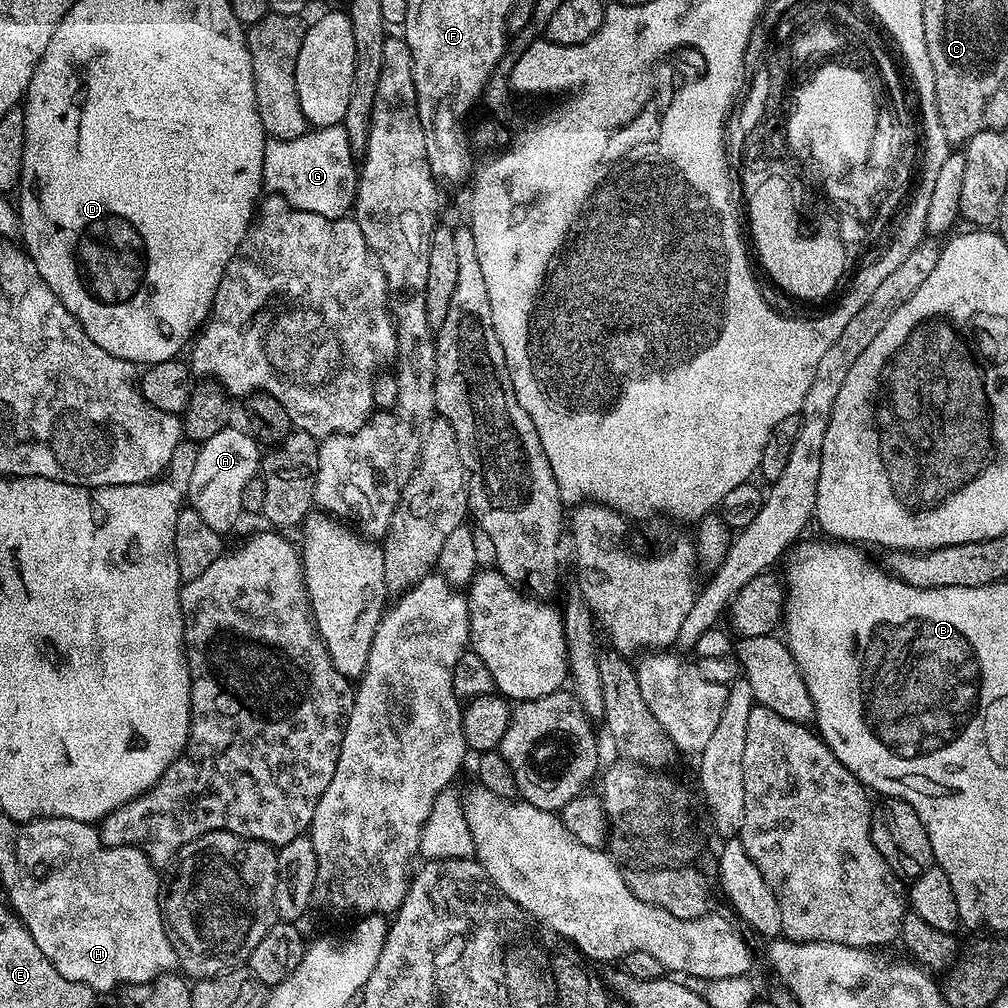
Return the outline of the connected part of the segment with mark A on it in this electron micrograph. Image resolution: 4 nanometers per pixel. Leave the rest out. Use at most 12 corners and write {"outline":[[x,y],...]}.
{"outline":[[229,426],[199,445],[187,503],[210,530],[242,518],[262,468],[251,431]]}

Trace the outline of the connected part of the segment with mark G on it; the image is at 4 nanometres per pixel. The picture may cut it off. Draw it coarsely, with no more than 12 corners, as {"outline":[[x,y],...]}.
{"outline":[[342,124],[269,139],[264,188],[338,220],[358,160]]}

